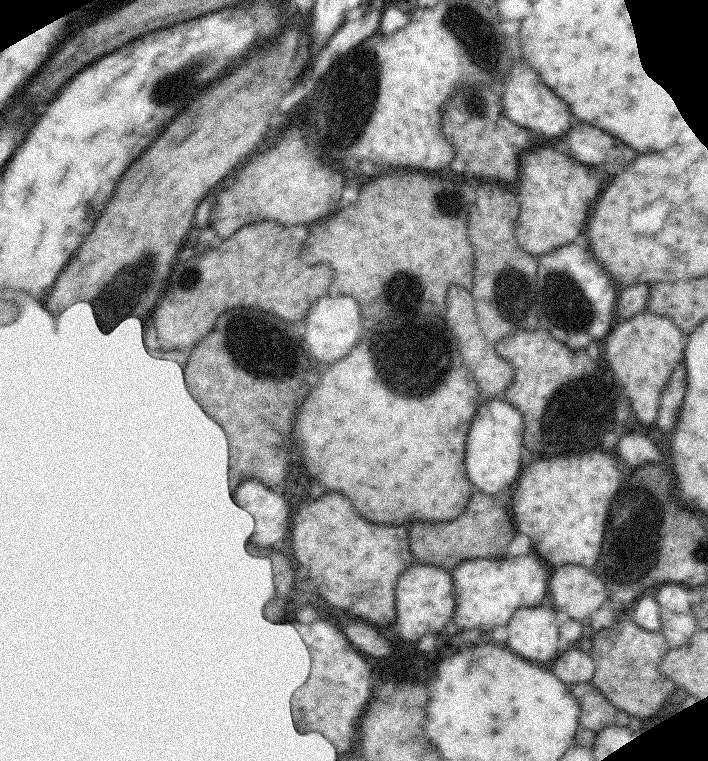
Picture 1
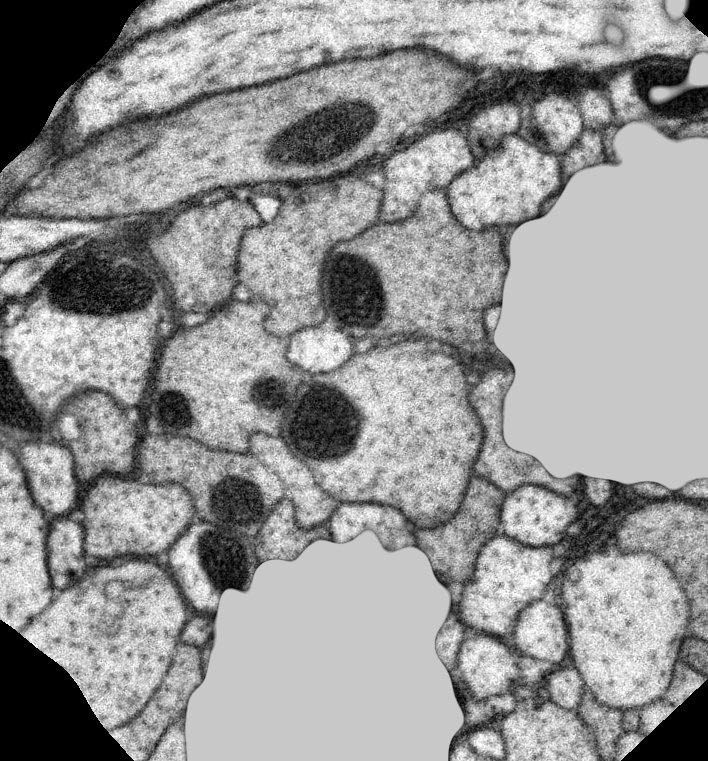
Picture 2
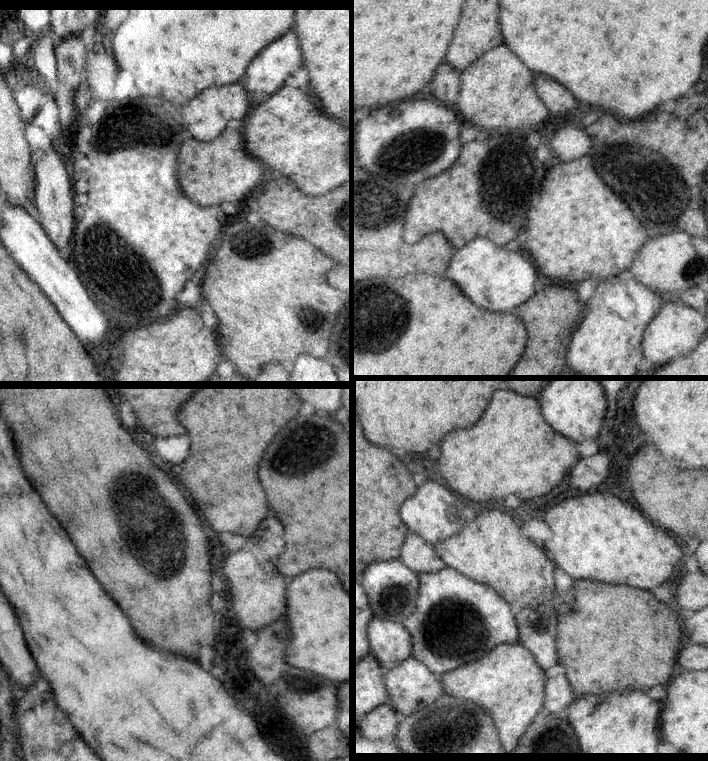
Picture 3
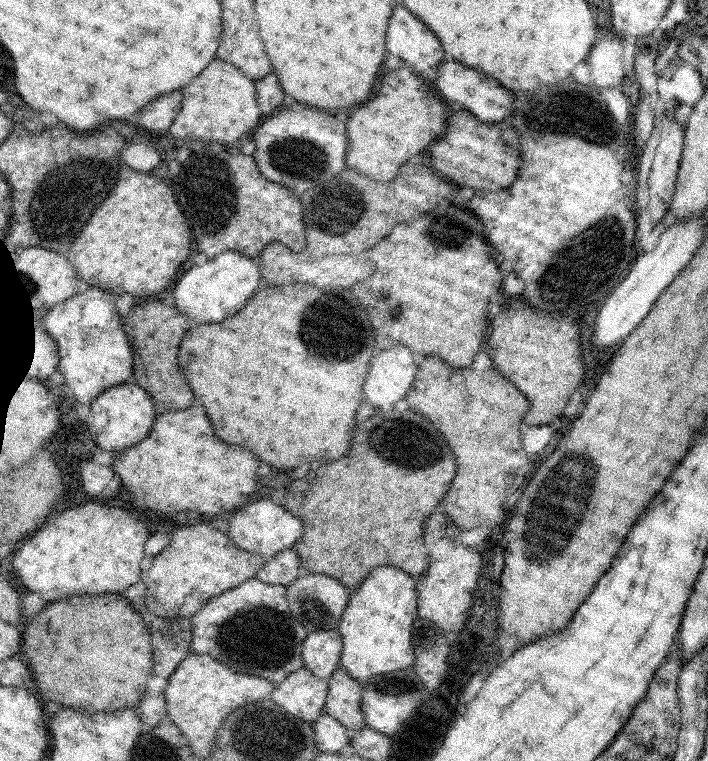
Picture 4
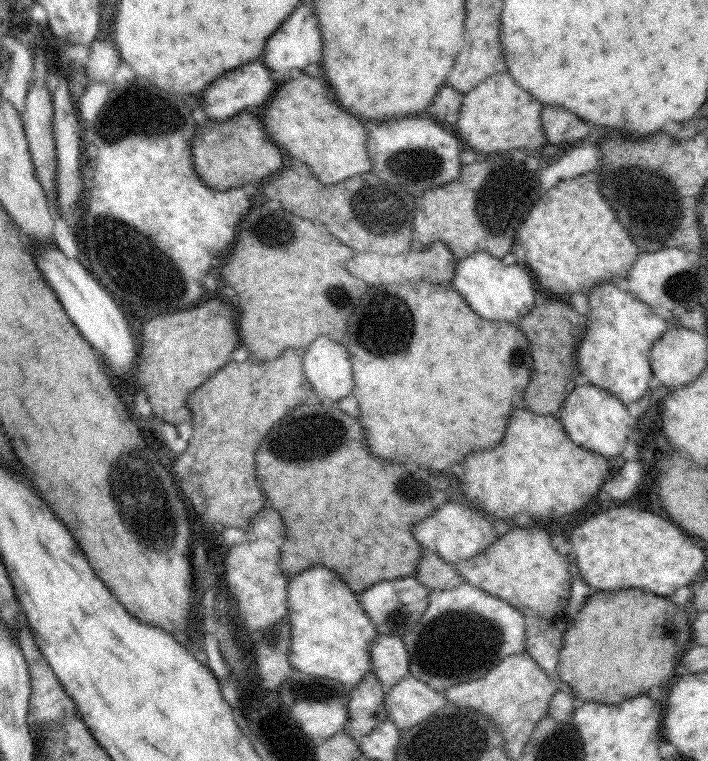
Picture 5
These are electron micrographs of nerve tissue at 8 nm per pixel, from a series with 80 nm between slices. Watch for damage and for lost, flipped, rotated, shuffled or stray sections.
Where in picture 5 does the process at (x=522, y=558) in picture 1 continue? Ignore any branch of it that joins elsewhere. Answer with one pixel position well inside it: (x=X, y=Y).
(x=612, y=355)

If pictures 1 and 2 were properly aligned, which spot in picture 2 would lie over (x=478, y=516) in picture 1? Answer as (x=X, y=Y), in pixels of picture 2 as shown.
(x=437, y=536)

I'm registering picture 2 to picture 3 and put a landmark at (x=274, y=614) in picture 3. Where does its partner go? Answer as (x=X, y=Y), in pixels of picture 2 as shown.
(x=470, y=162)

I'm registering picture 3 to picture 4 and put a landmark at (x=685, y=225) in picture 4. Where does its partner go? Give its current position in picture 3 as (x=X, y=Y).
(x=28, y=231)

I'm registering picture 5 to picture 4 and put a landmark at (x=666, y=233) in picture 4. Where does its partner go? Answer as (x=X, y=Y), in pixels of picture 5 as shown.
(x=46, y=230)

